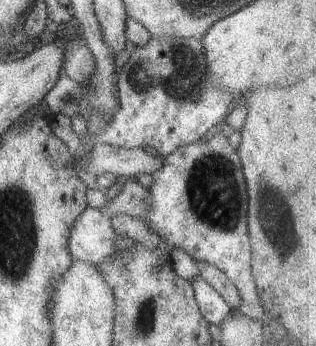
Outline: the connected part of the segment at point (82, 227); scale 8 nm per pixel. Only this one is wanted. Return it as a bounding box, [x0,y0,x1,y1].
[68,207,118,265]

